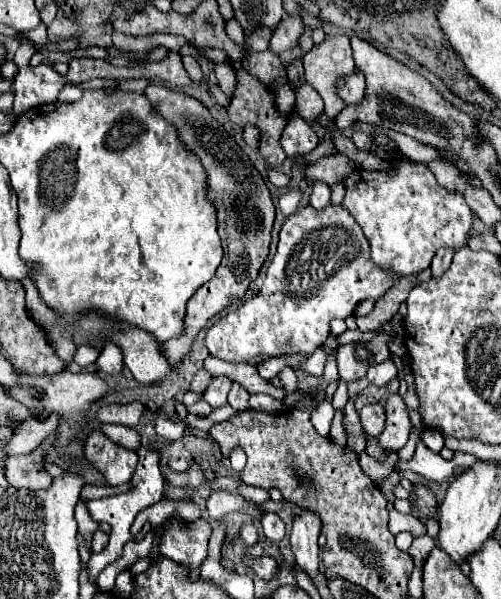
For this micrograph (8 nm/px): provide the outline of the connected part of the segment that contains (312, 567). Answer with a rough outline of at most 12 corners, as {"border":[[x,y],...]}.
{"border":[[300,510],[290,544],[296,564],[316,578],[322,520]]}

